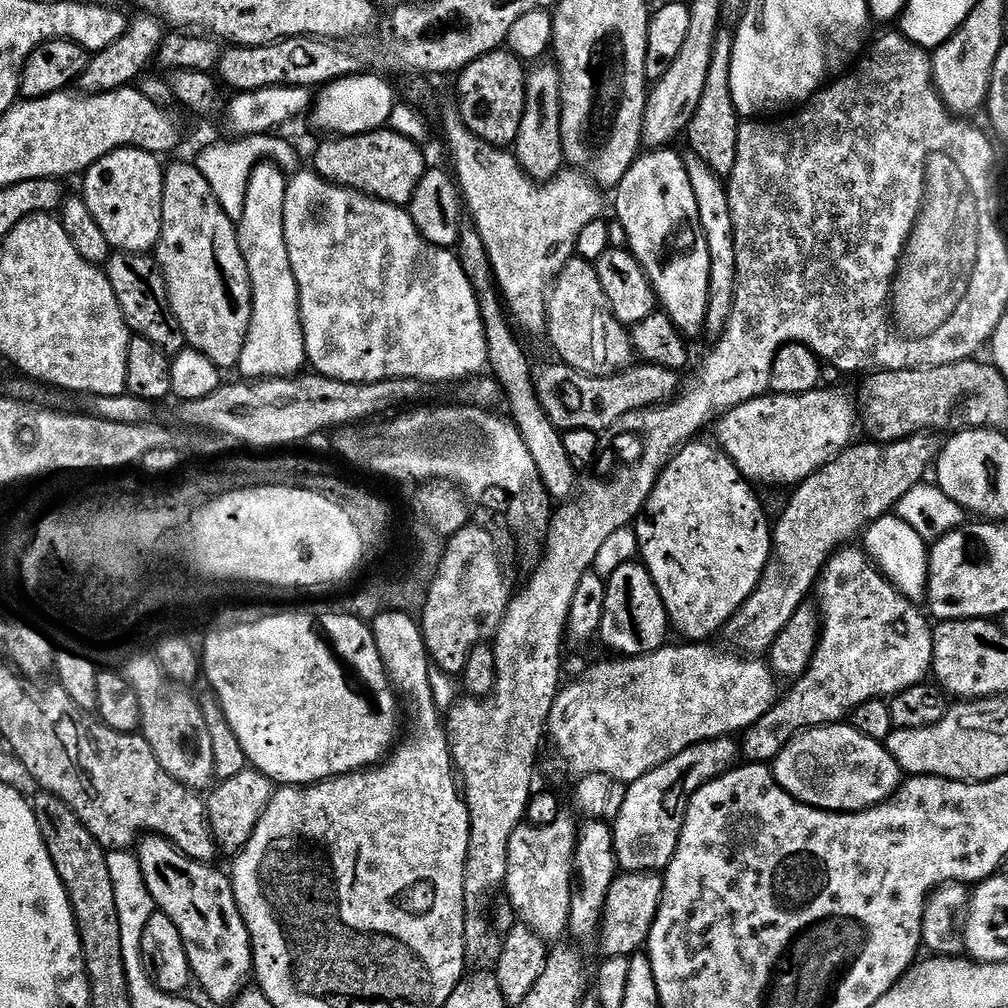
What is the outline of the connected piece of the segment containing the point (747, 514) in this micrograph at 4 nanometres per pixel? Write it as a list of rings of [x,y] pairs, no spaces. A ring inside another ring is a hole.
[[[689,442],[681,447],[672,456],[665,468],[661,470],[660,475],[656,478],[656,485],[650,494],[647,506],[644,507],[643,512],[635,521],[634,529],[639,544],[639,559],[648,569],[648,573],[652,575],[654,586],[664,603],[664,609],[668,611],[671,627],[675,631],[677,628],[684,635],[681,637],[687,638],[689,641],[704,642],[709,639],[707,636],[712,636],[715,632],[717,635],[723,629],[728,619],[744,605],[748,595],[758,586],[772,553],[772,528],[770,527],[770,520],[764,517],[764,510],[760,506],[759,498],[752,493],[753,485],[740,473],[738,466],[734,466],[732,459],[726,453],[721,452],[715,443],[696,443],[700,442]]]

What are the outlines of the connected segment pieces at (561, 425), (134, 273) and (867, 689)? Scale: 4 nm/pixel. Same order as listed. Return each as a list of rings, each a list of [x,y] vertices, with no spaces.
[[[641,363],[640,368],[635,366],[629,367],[627,370],[621,370],[614,376],[588,376],[585,372],[576,372],[567,366],[559,366],[560,368],[552,368],[544,377],[535,381],[536,396],[540,400],[540,407],[544,409],[544,413],[548,415],[548,421],[555,428],[564,432],[570,430],[590,430],[597,434],[604,434],[607,428],[616,428],[622,418],[626,418],[626,414],[638,412],[641,408],[650,408],[659,406],[665,402],[671,401],[677,395],[678,389],[681,387],[682,380],[673,369],[663,368],[657,364]]]
[[[113,251],[108,258],[106,275],[110,286],[114,286],[114,294],[122,306],[129,329],[135,335],[145,336],[147,340],[154,342],[154,346],[158,346],[158,350],[171,357],[184,351],[184,331],[182,326],[178,326],[178,318],[174,318],[164,273],[151,255],[143,252]]]
[[[841,546],[825,561],[815,585],[814,596],[820,599],[818,615],[822,621],[820,639],[812,663],[807,672],[791,685],[792,693],[772,705],[770,711],[762,714],[742,733],[742,756],[754,764],[768,764],[775,761],[781,748],[809,728],[822,728],[839,724],[862,702],[877,698],[891,698],[896,693],[915,684],[923,684],[932,671],[932,628],[929,617],[919,612],[917,605],[888,581],[887,576],[870,559],[867,551],[856,546]]]

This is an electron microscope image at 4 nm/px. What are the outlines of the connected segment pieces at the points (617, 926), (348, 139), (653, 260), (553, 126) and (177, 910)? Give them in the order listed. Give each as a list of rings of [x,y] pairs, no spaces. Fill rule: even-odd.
[[[621,871],[606,894],[604,919],[600,921],[598,940],[604,943],[608,956],[627,956],[639,953],[648,943],[664,889],[664,877],[659,871]]]
[[[377,130],[375,132],[364,132],[361,136],[336,136],[328,138],[324,145],[316,152],[316,164],[314,171],[323,180],[341,188],[353,188],[356,192],[362,192],[365,196],[373,196],[375,200],[384,200],[387,204],[407,205],[412,199],[414,190],[420,179],[424,177],[426,163],[421,145],[415,144],[413,140],[402,138],[402,134],[391,130]]]
[[[665,146],[659,150],[648,150],[637,156],[635,162],[626,170],[626,178],[616,185],[616,216],[620,219],[620,228],[624,231],[626,247],[632,257],[640,263],[644,271],[644,277],[648,279],[648,285],[656,296],[657,305],[665,316],[669,316],[680,335],[685,338],[701,335],[704,332],[706,322],[706,310],[710,298],[710,250],[706,246],[704,231],[698,218],[698,202],[694,198],[694,186],[690,186],[690,176],[684,166],[685,159],[671,152],[671,147]],[[684,226],[688,248],[684,246],[684,260],[660,260],[664,248],[674,244],[672,236],[678,236],[680,228]]]
[[[540,62],[527,73],[526,108],[514,145],[516,161],[533,180],[552,180],[565,165],[562,146],[562,106],[560,105],[560,70],[555,63]]]
[[[155,834],[145,835],[134,855],[158,911],[174,922],[182,938],[195,983],[200,983],[214,1003],[231,1005],[254,972],[252,936],[232,893],[231,879],[215,872],[211,863],[183,856],[171,842]]]

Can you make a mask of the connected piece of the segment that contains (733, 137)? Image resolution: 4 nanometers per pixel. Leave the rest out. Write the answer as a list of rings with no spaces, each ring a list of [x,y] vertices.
[[[720,30],[716,33],[702,96],[692,111],[692,120],[686,129],[686,137],[688,136],[689,142],[692,143],[691,151],[721,178],[727,178],[732,173],[738,150],[738,130],[742,123],[741,117],[736,114],[734,98],[730,94],[733,33],[725,31],[728,30]]]

